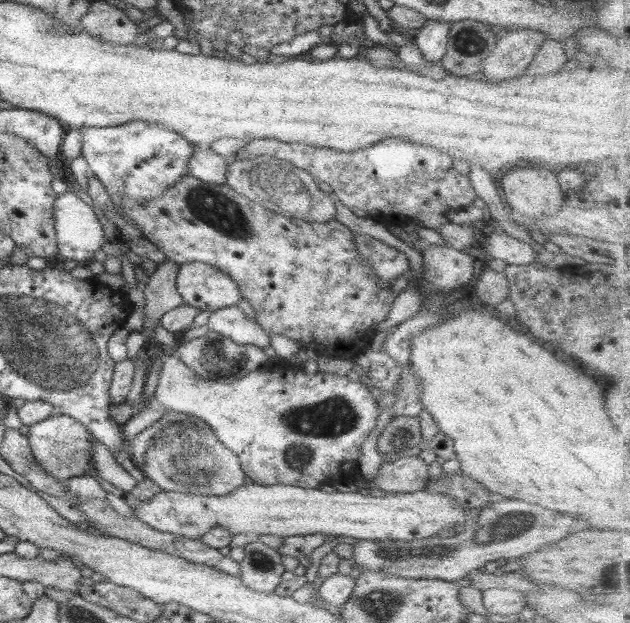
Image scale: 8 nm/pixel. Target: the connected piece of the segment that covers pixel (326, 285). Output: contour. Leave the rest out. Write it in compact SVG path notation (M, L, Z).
M190 174L180 178L178 182L164 191L162 195L144 200L140 204L132 198L124 197L123 207L125 207L127 216L133 219L134 225L140 227L143 237L150 241L150 243L156 245L156 247L159 247L160 251L164 252L167 260L174 261L174 263L178 265L187 262L206 263L211 267L216 267L216 269L225 272L230 279L233 279L237 283L241 297L246 299L254 308L254 311L256 311L255 321L258 322L258 325L260 325L269 336L279 333L280 335L290 337L311 354L333 358L345 357L354 360L357 354L360 354L369 347L370 341L376 334L375 327L377 327L378 324L384 323L384 319L387 319L388 312L394 300L390 290L391 287L388 284L380 285L375 273L364 265L362 257L358 257L359 253L355 242L356 233L336 219L318 223L288 217L285 214L276 213L262 207L262 205L248 199L245 195L238 194L237 191L234 191L234 189L228 187L226 184L209 184Z

